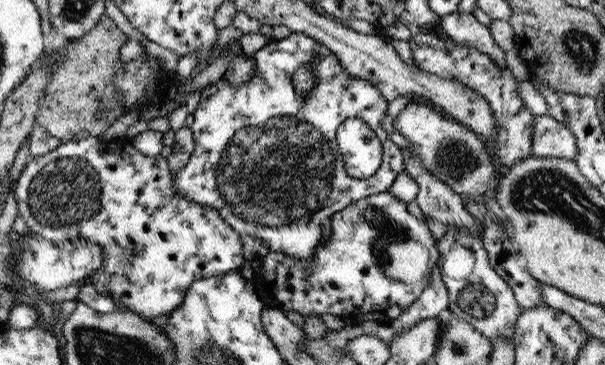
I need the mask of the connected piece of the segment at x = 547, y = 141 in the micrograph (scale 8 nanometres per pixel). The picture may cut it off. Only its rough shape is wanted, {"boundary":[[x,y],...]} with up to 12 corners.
{"boundary":[[549,114],[535,118],[532,156],[575,159],[577,139]]}

